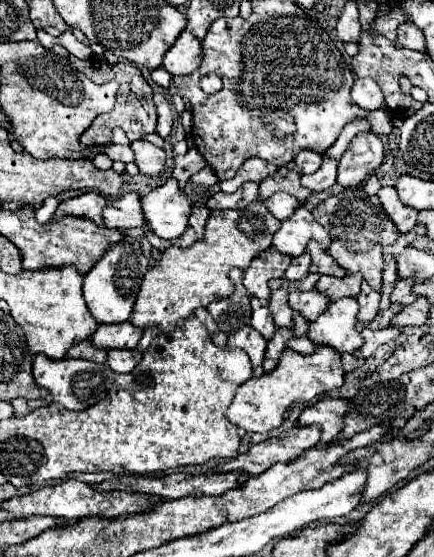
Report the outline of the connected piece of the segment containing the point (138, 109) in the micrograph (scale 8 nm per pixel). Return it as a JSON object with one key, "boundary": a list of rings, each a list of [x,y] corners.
{"boundary":[[[69,55],[67,57],[69,63],[79,69],[87,79],[91,81],[101,81],[101,83],[107,83],[107,81],[117,81],[119,83],[119,91],[117,91],[117,101],[115,101],[115,107],[109,111],[109,113],[103,113],[99,115],[87,129],[85,133],[81,135],[81,143],[83,145],[103,145],[103,143],[109,143],[111,139],[111,131],[115,127],[121,127],[127,137],[131,141],[137,141],[137,139],[143,139],[145,135],[153,133],[155,131],[155,123],[157,123],[157,113],[155,113],[155,105],[153,105],[153,91],[151,91],[151,85],[145,81],[145,77],[141,75],[139,67],[137,65],[131,65],[131,63],[115,63],[115,65],[105,65],[101,59],[87,59],[87,61],[79,61],[77,57]]]}

